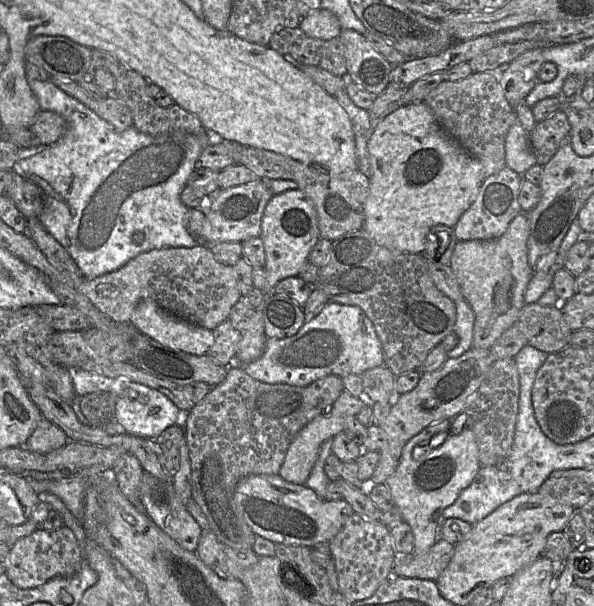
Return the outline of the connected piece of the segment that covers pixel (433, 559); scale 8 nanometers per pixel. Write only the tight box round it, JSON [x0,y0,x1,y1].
[392,539,454,581]

